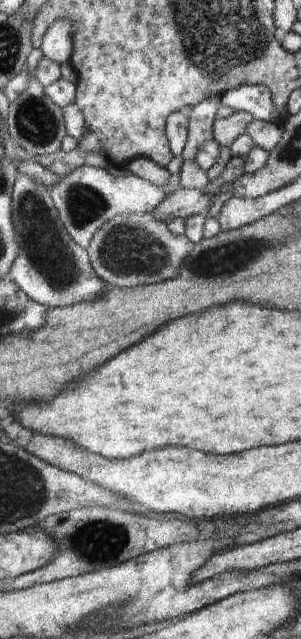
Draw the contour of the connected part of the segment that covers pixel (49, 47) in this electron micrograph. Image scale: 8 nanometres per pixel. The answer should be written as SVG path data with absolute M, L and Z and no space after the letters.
M65 18L55 20L41 38L40 48L43 56L59 64L69 62L73 52L71 32L73 32L73 24L69 20Z

